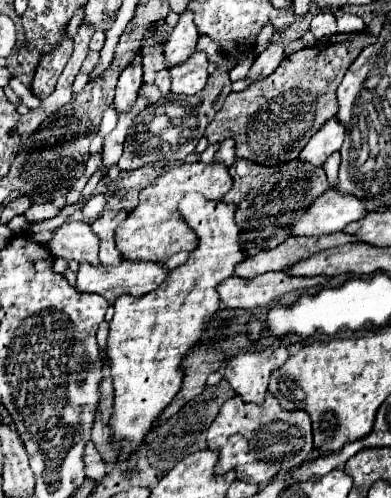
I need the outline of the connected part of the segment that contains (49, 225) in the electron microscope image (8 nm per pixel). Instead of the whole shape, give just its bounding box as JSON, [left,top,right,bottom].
[31,204,77,244]

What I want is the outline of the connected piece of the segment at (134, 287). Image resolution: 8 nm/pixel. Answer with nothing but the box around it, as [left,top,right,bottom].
[76,260,170,304]

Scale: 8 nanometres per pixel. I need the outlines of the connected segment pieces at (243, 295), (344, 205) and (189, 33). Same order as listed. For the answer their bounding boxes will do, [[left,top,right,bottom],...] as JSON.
[[218,272,328,310],[294,188,364,236],[164,12,198,68]]

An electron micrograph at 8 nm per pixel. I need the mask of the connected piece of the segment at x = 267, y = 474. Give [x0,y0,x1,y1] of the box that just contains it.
[208,392,312,482]

